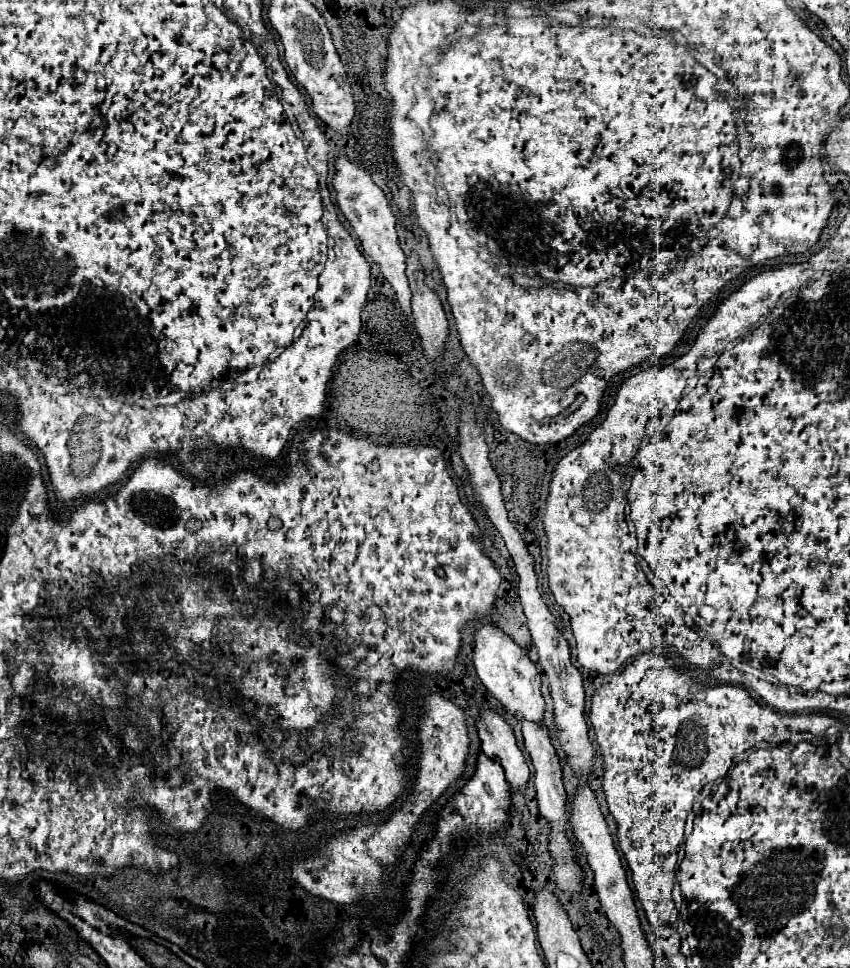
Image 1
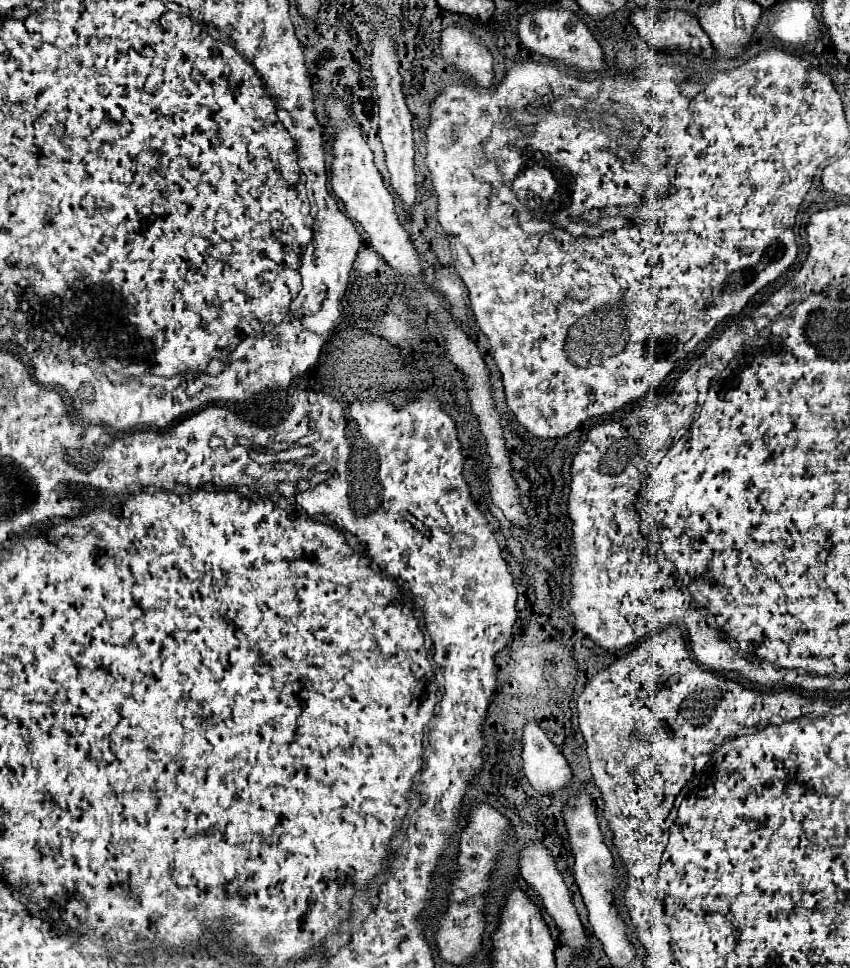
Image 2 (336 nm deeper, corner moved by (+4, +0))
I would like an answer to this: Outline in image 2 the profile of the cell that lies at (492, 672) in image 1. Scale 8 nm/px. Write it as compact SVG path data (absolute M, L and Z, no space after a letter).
M529 720L521 736L523 744L523 772L531 786L553 796L553 792L565 788L571 782L571 768L561 750L539 728L537 720Z

